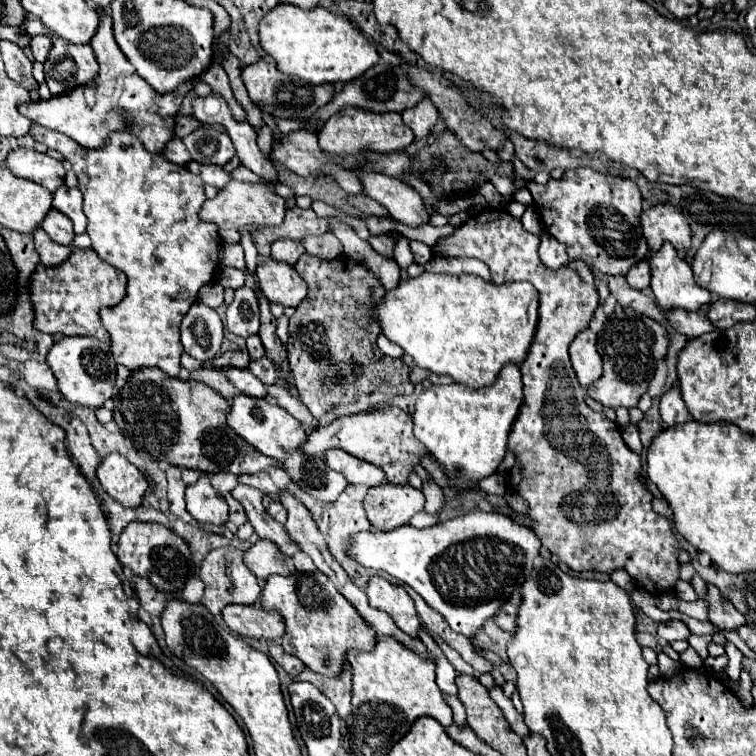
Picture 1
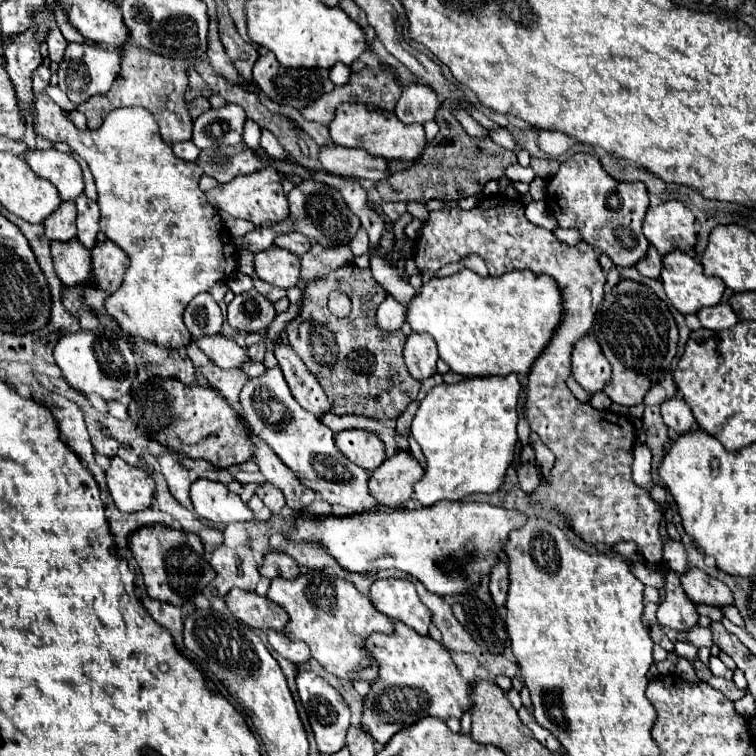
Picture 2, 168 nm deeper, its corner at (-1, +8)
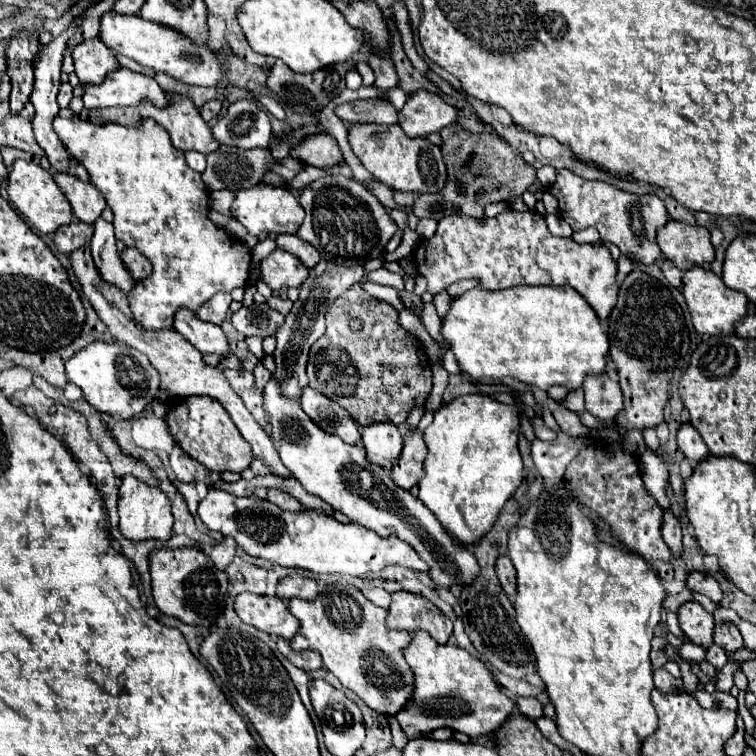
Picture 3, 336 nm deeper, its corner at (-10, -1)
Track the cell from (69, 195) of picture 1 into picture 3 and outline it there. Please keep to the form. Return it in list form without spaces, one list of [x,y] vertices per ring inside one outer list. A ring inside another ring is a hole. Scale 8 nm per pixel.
[[[98,219],[94,223],[94,235],[90,241],[90,249],[92,249],[94,263],[96,263],[98,271],[102,273],[104,281],[108,281],[108,283],[120,287],[124,293],[128,293],[134,285],[134,279],[130,277],[130,273],[126,271],[126,267],[122,265],[122,261],[118,257],[112,223],[108,223],[104,219]]]

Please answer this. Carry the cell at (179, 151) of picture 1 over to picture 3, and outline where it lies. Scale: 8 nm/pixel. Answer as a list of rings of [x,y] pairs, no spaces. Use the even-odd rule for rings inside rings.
[[[188,151],[188,153],[186,153],[186,163],[188,163],[194,171],[198,171],[198,173],[202,173],[202,171],[206,169],[206,157],[200,155],[200,153],[194,153],[194,151]]]

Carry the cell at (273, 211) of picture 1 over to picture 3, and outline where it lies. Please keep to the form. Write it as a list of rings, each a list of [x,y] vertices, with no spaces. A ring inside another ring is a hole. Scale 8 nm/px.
[[[258,183],[256,187],[244,189],[236,193],[232,203],[232,217],[238,219],[250,235],[262,237],[264,233],[296,233],[300,223],[304,221],[304,209],[300,207],[298,199],[282,187],[274,187],[268,183]]]

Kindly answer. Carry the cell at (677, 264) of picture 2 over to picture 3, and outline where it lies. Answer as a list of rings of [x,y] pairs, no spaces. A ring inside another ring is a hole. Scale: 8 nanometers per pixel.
[[[690,267],[684,273],[682,293],[686,299],[686,305],[692,315],[692,323],[698,333],[706,335],[730,335],[734,331],[734,323],[746,315],[746,295],[740,295],[738,291],[732,291],[724,285],[724,281],[714,275],[712,271],[704,271],[702,267]]]

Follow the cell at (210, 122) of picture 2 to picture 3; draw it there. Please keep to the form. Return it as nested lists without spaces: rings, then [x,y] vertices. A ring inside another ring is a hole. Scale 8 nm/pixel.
[[[242,99],[228,107],[226,115],[218,119],[212,127],[212,135],[220,145],[254,149],[268,147],[272,137],[270,119],[264,109],[260,109],[254,101]]]

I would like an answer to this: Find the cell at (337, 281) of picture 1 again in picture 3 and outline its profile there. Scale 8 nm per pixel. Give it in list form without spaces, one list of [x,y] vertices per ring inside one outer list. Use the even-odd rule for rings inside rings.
[[[370,295],[356,303],[338,301],[326,311],[326,343],[314,343],[308,359],[310,385],[344,407],[360,427],[372,423],[404,425],[412,409],[420,407],[432,391],[432,369],[422,343],[398,323],[398,311]],[[352,319],[362,321],[360,331],[348,329]]]

